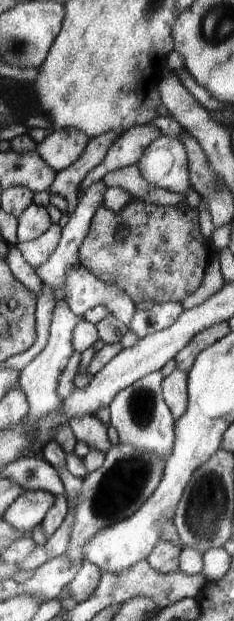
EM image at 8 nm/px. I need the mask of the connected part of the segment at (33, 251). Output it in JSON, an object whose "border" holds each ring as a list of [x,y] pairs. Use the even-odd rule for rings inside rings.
{"border":[[[51,224],[51,227],[42,236],[27,242],[18,242],[16,246],[22,252],[26,263],[37,268],[52,257],[60,238],[60,225]]]}

